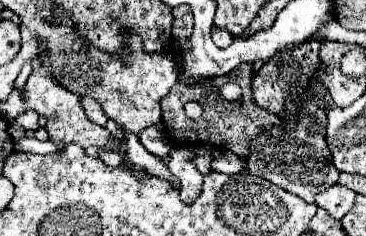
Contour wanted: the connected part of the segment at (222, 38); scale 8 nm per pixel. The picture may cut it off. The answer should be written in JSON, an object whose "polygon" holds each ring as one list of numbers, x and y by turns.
{"polygon":[[213,28,213,30,211,30,211,36,213,36,213,42,215,42,219,48,227,48,227,46,233,42,233,36,227,34,225,28]]}

